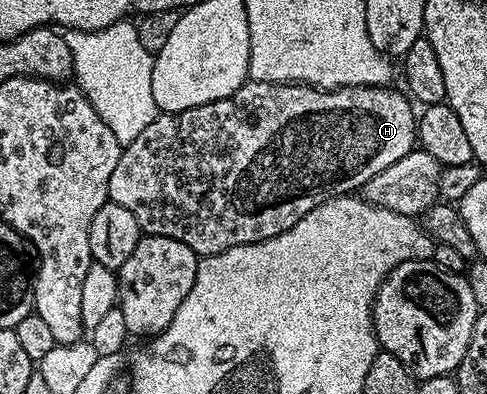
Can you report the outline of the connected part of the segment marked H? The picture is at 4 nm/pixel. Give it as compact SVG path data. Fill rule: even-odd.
M245 81L243 87L234 91L226 99L218 99L214 103L206 103L197 109L187 109L181 113L160 113L153 122L138 135L129 145L123 146L118 167L114 167L114 175L110 175L108 200L128 208L138 219L141 234L149 237L169 237L178 239L178 243L186 243L200 257L209 257L215 253L224 253L239 245L249 245L270 239L274 235L282 235L282 231L290 231L298 219L302 219L311 209L317 207L331 197L343 197L363 190L364 185L378 175L378 171L386 171L390 163L398 163L402 155L411 153L417 148L418 138L416 126L418 113L413 102L399 88L383 85L359 85L358 87L342 87L341 89L315 89L313 85L289 83L279 85L269 81Z

